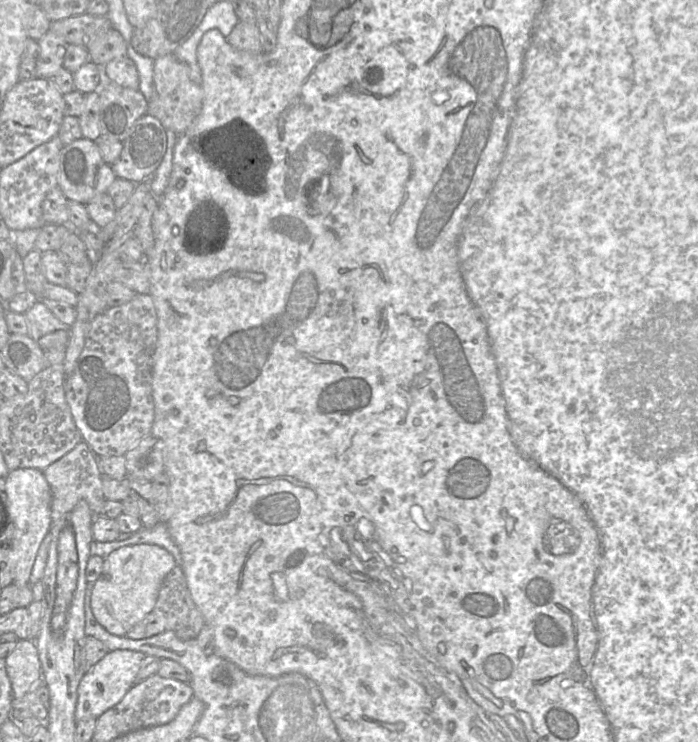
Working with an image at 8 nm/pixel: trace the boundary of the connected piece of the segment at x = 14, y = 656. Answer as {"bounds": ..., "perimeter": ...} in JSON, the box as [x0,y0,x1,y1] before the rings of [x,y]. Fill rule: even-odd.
{"bounds":[4,640,43,699],"perimeter":[[[19,640],[14,650],[5,657],[4,662],[14,699],[22,698],[36,685],[43,683],[35,641]]]}

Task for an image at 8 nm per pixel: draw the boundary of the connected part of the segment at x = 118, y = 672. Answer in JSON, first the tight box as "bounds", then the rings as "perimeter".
{"bounds":[76,650,146,722],"perimeter":[[[132,650],[109,651],[97,664],[82,677],[78,686],[76,722],[84,719],[97,719],[108,709],[118,704],[136,683],[142,660],[146,655]]]}

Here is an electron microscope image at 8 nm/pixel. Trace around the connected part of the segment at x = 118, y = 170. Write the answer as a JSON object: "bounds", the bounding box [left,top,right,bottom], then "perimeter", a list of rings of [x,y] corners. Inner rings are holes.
{"bounds":[113,116,167,185],"perimeter":[[[154,116],[140,117],[124,139],[119,158],[113,163],[116,177],[136,185],[149,180],[166,153],[167,130]]]}

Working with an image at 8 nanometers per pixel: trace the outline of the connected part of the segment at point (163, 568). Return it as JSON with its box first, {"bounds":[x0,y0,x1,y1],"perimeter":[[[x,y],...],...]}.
{"bounds":[90,544,175,637],"perimeter":[[[154,544],[123,546],[111,552],[104,558],[102,573],[92,586],[90,607],[97,622],[110,634],[124,637],[153,610],[161,584],[175,566],[173,556],[164,548]]]}

